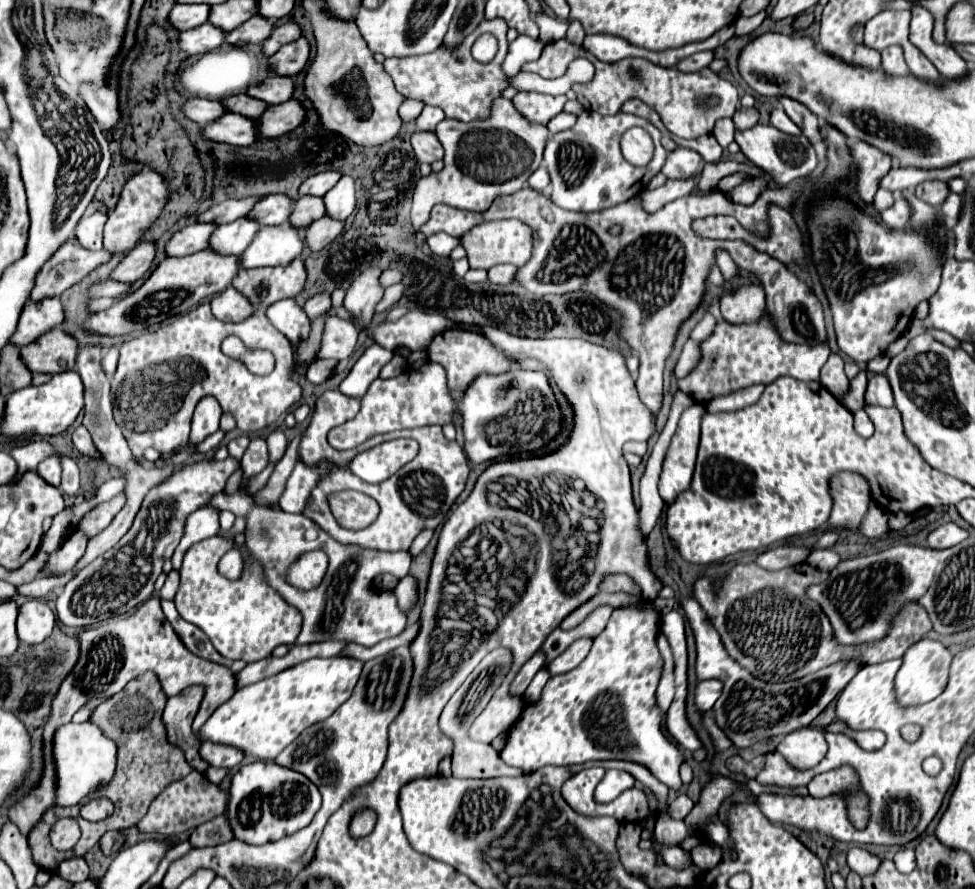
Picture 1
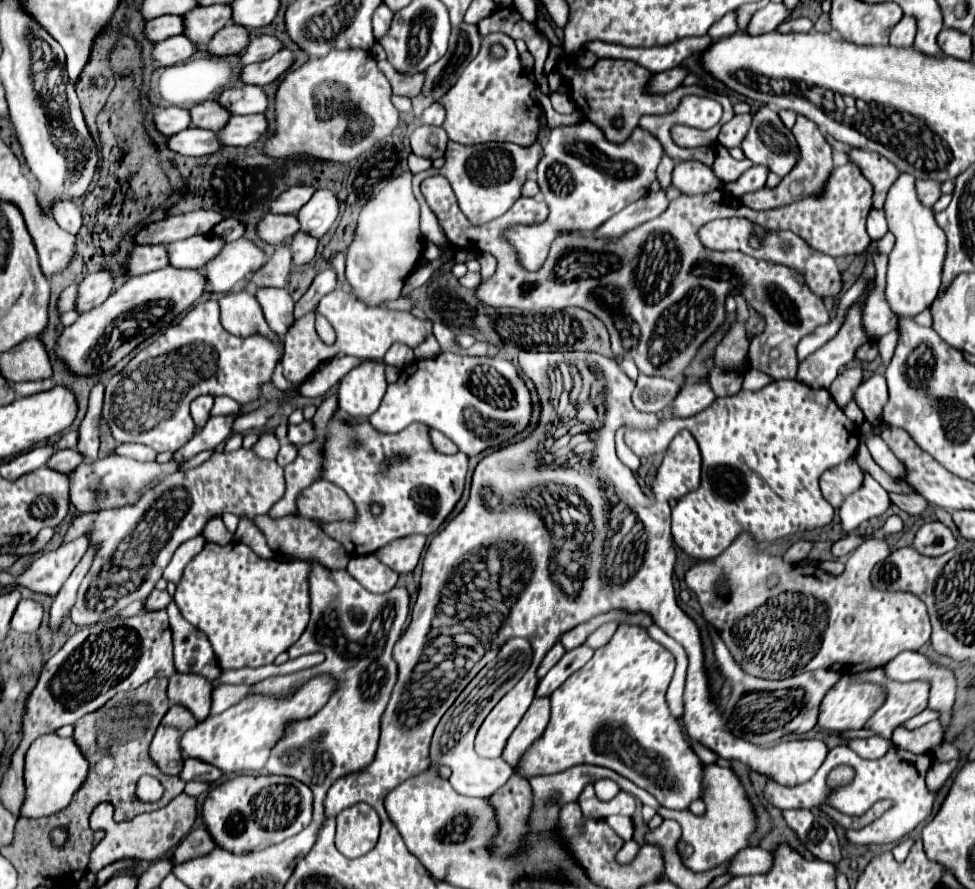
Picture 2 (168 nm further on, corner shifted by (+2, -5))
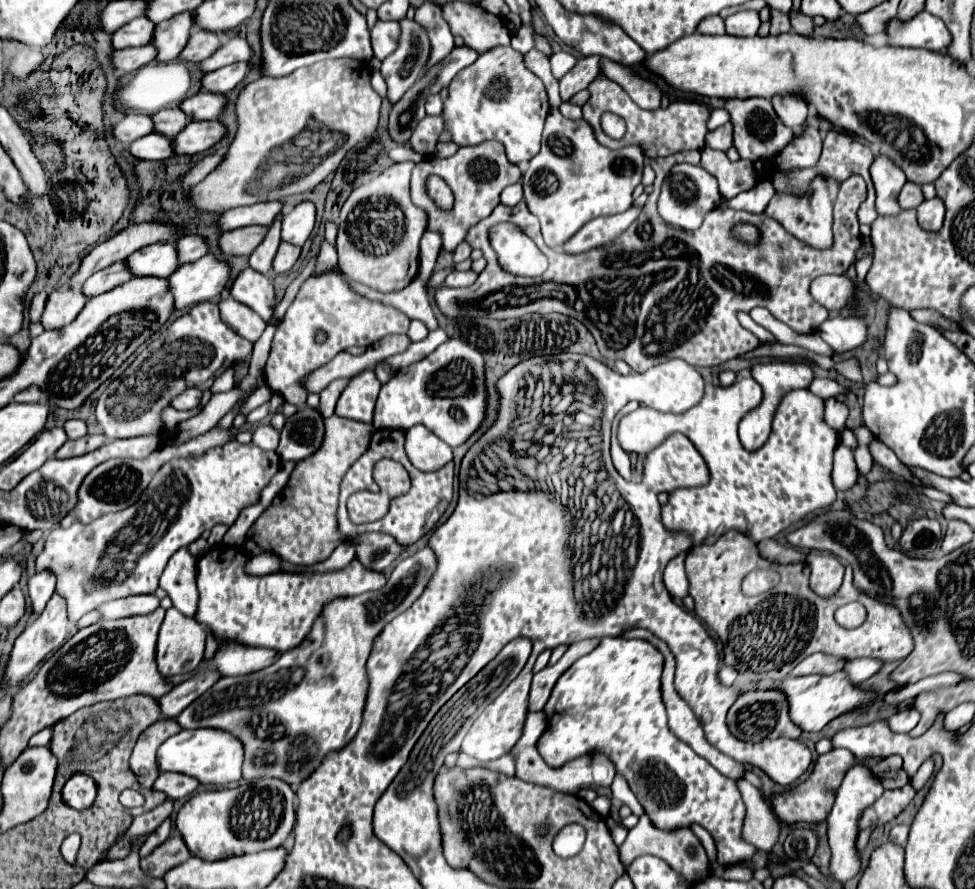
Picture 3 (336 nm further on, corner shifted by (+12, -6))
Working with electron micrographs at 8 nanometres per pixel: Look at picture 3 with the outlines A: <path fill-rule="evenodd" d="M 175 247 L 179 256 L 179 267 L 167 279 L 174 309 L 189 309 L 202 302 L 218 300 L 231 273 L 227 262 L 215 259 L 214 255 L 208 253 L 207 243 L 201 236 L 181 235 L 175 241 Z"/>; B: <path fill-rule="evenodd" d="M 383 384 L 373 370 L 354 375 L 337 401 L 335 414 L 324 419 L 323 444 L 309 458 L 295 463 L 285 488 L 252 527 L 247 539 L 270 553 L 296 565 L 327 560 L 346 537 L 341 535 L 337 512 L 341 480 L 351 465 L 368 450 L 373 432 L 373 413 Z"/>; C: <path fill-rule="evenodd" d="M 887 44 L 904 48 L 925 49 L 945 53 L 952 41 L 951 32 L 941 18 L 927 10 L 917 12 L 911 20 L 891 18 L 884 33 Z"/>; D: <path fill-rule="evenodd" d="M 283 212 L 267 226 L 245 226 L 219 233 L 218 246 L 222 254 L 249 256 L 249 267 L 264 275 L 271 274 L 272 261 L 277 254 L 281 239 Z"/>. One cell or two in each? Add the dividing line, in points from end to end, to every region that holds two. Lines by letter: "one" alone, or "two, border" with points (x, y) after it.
A: two, border (207, 253), (194, 261), (179, 266)
B: two, border (335, 414), (349, 419), (372, 423)
C: one
D: two, border (268, 227), (263, 238), (249, 256)

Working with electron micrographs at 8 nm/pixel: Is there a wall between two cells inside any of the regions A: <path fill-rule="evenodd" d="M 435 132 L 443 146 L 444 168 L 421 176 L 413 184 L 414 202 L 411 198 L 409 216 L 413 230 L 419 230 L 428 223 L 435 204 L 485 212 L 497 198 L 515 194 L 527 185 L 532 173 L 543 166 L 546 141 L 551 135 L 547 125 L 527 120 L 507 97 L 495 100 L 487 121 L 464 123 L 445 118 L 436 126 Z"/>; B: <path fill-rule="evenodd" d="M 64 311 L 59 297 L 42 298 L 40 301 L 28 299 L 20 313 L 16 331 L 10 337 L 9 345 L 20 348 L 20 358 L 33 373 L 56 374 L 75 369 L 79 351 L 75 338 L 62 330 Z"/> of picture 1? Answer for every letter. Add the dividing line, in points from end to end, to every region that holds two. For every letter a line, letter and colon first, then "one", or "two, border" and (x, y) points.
A: one
B: two, border (59, 326), (52, 327), (20, 348)

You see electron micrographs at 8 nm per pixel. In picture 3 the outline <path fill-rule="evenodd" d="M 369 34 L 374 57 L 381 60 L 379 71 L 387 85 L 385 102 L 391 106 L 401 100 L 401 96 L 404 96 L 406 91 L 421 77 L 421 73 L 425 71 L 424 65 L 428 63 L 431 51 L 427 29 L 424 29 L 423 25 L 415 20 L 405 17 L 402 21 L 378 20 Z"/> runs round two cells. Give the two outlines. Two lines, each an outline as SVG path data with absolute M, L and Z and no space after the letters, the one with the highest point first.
M407 17L399 21L399 24L401 24L401 35L397 44L397 50L391 56L387 56L381 61L381 68L379 69L387 85L385 102L388 106L398 103L401 100L401 96L404 96L406 91L418 81L421 73L425 71L424 65L428 63L431 51L427 29L424 29L423 25Z
M378 20L369 34L374 57L383 61L397 50L401 35L401 24L399 24L399 21Z

